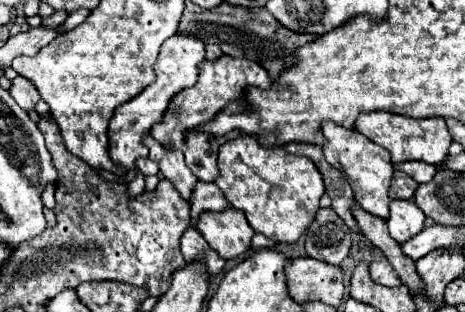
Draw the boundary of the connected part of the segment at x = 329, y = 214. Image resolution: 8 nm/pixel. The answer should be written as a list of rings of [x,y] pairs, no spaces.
[[[321,208],[305,234],[305,250],[309,258],[341,264],[351,248],[351,230],[333,208]]]

